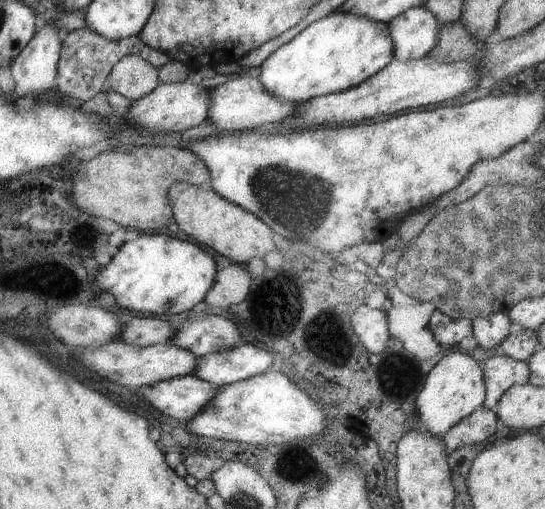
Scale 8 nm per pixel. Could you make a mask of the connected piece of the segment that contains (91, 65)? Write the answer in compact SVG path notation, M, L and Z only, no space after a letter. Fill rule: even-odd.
M87 27L63 33L60 43L63 53L58 58L57 63L56 89L62 97L80 99L80 101L87 101L94 97L96 93L105 90L106 77L108 77L112 65L116 61L120 61L122 57L130 54L137 55L156 69L162 67L169 60L169 57L163 51L144 45L137 37L108 41L102 35L96 35L94 31L89 30Z

